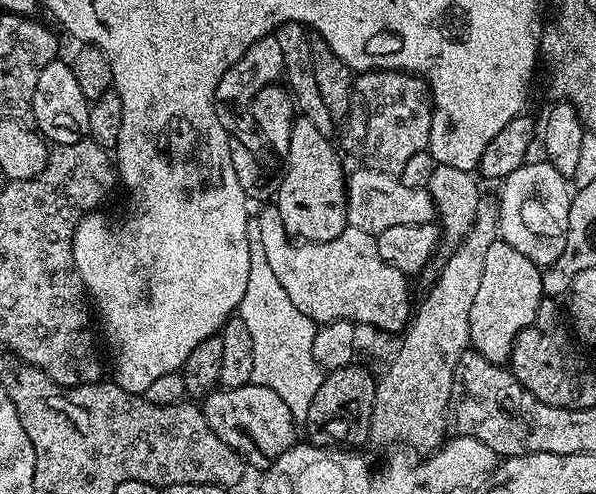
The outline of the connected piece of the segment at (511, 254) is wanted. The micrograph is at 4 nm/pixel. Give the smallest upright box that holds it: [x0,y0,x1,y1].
[470,238,544,365]

